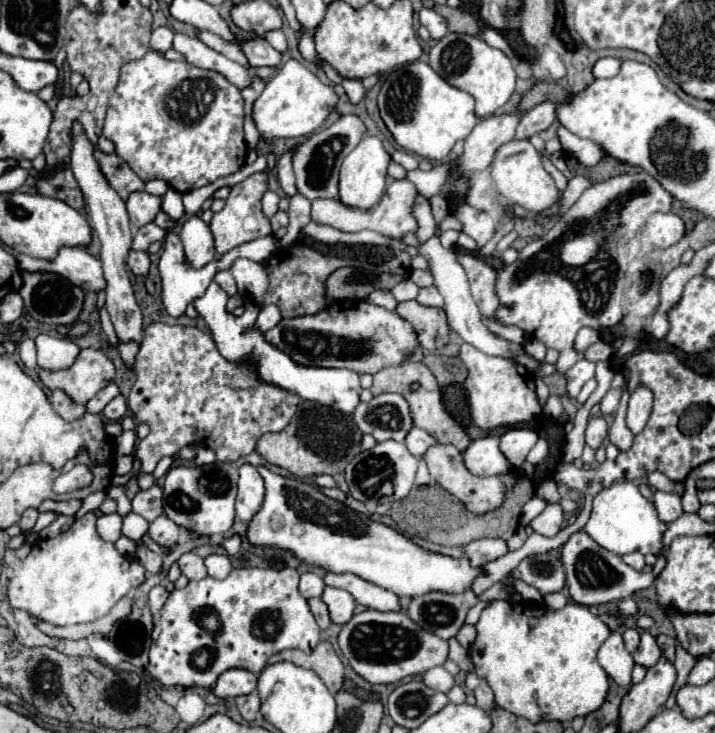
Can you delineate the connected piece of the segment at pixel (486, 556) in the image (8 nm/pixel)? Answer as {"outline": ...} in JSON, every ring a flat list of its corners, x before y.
{"outline":[[484,538,484,540,474,540,464,546,464,556,470,558,470,566,482,566,494,558,500,558,508,552,508,546,500,538]]}

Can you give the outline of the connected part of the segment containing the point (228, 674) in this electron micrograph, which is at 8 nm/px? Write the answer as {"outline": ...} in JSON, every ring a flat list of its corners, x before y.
{"outline":[[232,668,232,670,226,670,216,686,214,686,214,694,218,698,230,698,230,696,242,696,242,694,250,694,252,690,256,690,256,684,258,684,258,676,248,672,248,670,242,670,242,668]]}

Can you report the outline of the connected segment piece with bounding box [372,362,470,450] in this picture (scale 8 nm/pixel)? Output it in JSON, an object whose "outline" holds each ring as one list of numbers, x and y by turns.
{"outline":[[404,362,402,366,390,366,380,370,378,374,374,374,374,384,372,384,372,394,382,394,382,392,398,392,402,394,408,404,410,404,410,414,414,420,414,426,430,432,438,442,442,444,452,444,458,450,466,450,466,446,470,444,470,438,466,434,466,430,446,412,444,404,442,404,442,392,440,386,434,378,434,374,430,372,430,368,422,362]]}

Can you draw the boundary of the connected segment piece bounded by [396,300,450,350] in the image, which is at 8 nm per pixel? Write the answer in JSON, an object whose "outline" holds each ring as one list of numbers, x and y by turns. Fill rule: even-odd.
{"outline":[[416,300,400,302,396,306,396,314,400,318,406,318,414,326,414,332,418,334,418,344,428,350,442,348,448,342,448,322,444,310,428,308,418,304]]}

